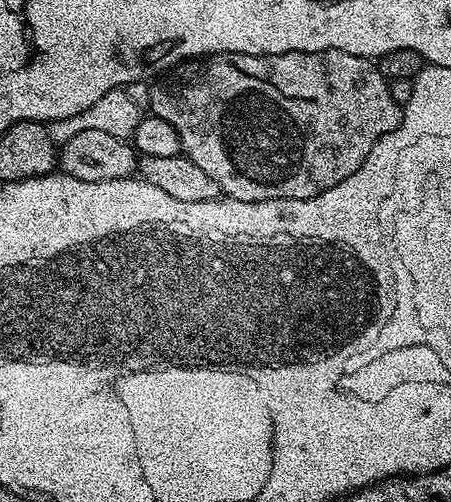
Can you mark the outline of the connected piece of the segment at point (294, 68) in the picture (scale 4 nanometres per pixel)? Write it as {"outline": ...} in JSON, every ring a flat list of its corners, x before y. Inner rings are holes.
{"outline":[[291,51,277,55,243,55,242,53,218,52,217,55,202,55,176,64,167,73,161,74,151,84,147,106,151,114,162,117,174,125,180,138,183,154,187,155,202,173,208,174,212,180,218,181,221,192,227,198,238,201,270,201,271,199,309,199,350,177,362,161,366,161,366,153,382,136,398,129,404,116,401,103,391,95,391,82,379,69,379,66,367,55,342,53,341,51]]}

